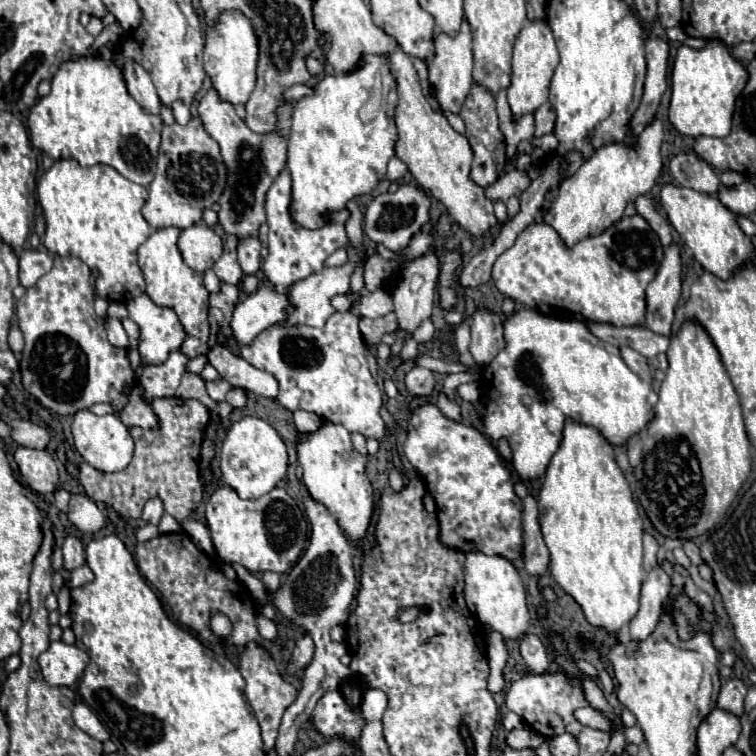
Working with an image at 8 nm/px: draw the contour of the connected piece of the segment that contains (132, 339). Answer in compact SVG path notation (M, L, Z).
M123 319L121 323L123 323L123 327L125 327L127 335L129 335L129 347L137 347L137 341L139 341L139 327L137 327L131 319Z

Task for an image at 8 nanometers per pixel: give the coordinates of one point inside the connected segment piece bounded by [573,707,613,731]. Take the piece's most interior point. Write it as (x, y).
(588, 716)

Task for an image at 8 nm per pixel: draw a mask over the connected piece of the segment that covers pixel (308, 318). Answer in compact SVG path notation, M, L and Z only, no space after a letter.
M365 245L361 247L347 247L349 259L339 265L339 267L323 267L319 273L309 275L307 279L297 281L291 291L289 291L289 301L295 307L295 311L287 317L287 321L283 321L283 325L311 325L311 327L321 327L325 325L325 321L335 313L331 299L335 295L345 295L349 291L349 283L351 283L351 275L355 271L357 261L365 261L367 259L367 249Z

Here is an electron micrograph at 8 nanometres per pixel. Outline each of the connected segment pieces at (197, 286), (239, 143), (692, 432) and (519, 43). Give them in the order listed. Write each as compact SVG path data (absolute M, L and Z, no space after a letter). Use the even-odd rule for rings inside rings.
M165 227L155 229L149 239L139 247L139 267L143 269L145 281L147 281L147 295L161 307L175 309L179 321L183 323L187 331L187 339L181 345L181 353L189 359L197 355L207 355L207 339L209 339L209 321L207 321L207 309L209 309L209 291L203 285L203 277L195 273L189 265L185 265L181 251L177 247L177 237L181 229L177 227Z
M291 85L283 91L283 103L277 107L277 123L271 133L253 133L235 113L233 105L221 101L217 91L211 87L199 101L199 117L207 129L207 133L221 145L221 155L227 165L227 187L219 199L219 225L225 233L235 233L239 239L249 235L257 237L259 225L265 223L265 193L279 175L279 171L287 163L287 139L291 129L293 103L297 103L303 95L313 93L309 85Z
M683 321L679 331L671 337L667 361L669 367L659 389L659 403L653 407L655 417L647 425L647 435L643 437L643 459L635 467L635 493L659 533L685 541L713 529L719 517L733 503L751 471L751 443L743 425L743 413L735 387L703 325Z
M529 21L513 47L513 73L511 73L511 85L507 89L507 101L511 107L511 113L515 117L521 117L525 113L535 113L549 97L549 81L560 61L553 33L547 25L547 21Z

